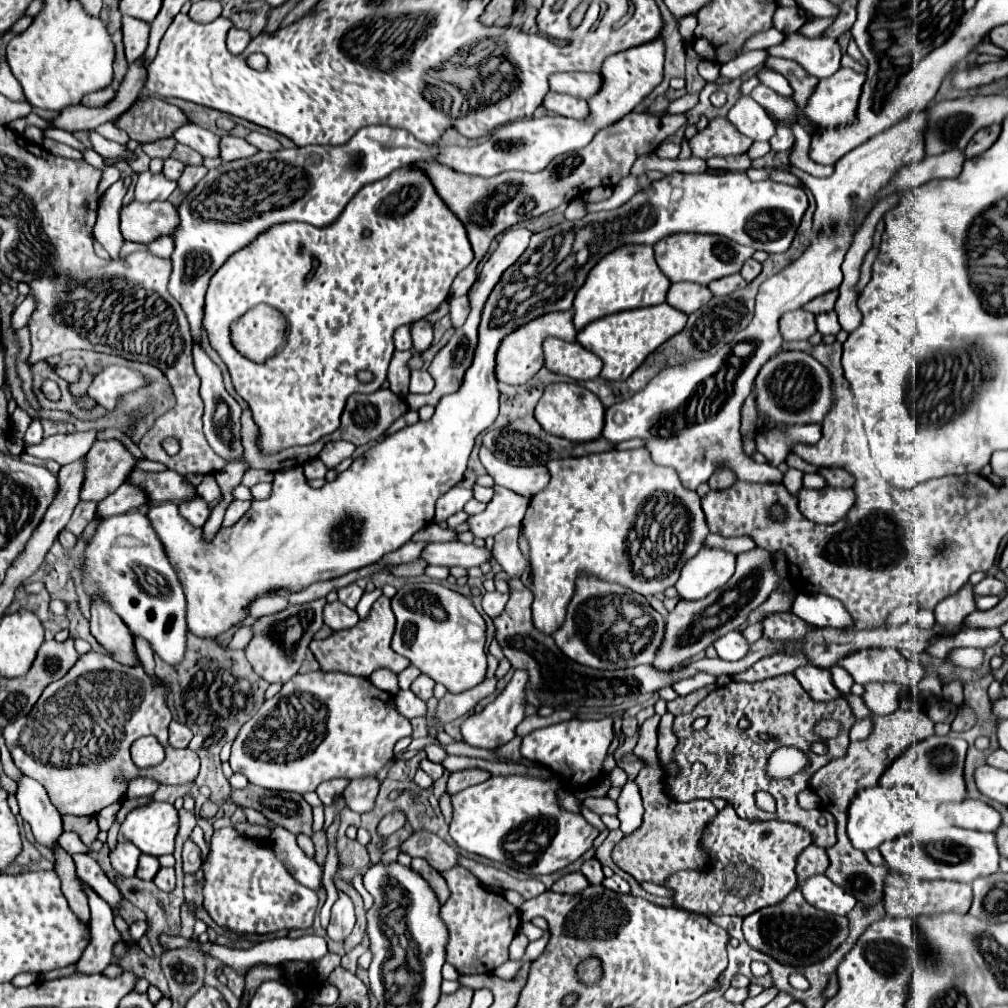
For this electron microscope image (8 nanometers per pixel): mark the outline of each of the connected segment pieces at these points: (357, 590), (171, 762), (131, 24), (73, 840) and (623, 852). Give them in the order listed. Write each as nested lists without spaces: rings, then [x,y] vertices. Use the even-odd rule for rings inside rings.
[[[348,584],[348,586],[344,586],[344,588],[338,590],[338,600],[342,604],[346,604],[348,608],[356,608],[356,604],[362,598],[362,594],[364,594],[364,590],[358,584]]]
[[[94,652],[82,654],[78,662],[70,668],[70,672],[52,682],[38,702],[34,704],[32,712],[26,718],[20,718],[18,722],[2,728],[2,734],[6,738],[6,746],[12,754],[14,764],[22,770],[22,774],[38,780],[46,792],[50,794],[50,800],[58,808],[60,814],[72,814],[72,816],[96,816],[102,808],[120,802],[128,782],[138,776],[150,776],[158,784],[172,784],[172,786],[186,786],[194,784],[200,768],[200,758],[190,748],[172,748],[168,746],[168,724],[172,720],[170,708],[168,708],[168,684],[160,678],[150,678],[142,664],[136,666],[124,666],[116,660],[112,660],[106,652]],[[140,736],[156,736],[160,744],[166,750],[166,758],[162,764],[152,768],[138,768],[134,766],[130,758],[130,746]]]
[[[124,16],[122,22],[124,28],[124,46],[126,46],[126,60],[128,64],[136,62],[138,58],[142,58],[142,54],[148,48],[148,38],[150,38],[150,24],[142,22],[138,18],[130,18]]]
[[[64,832],[64,836],[60,838],[62,842],[62,848],[68,852],[68,854],[76,854],[76,852],[94,852],[94,850],[100,850],[103,847],[103,843],[96,840],[96,844],[92,846],[86,846],[82,844],[80,836],[76,832]]]
[[[654,714],[648,718],[640,729],[639,740],[634,748],[634,755],[644,758],[644,766],[640,770],[640,774],[636,776],[636,782],[638,782],[638,788],[640,788],[640,794],[642,794],[642,802],[644,802],[644,822],[642,826],[630,834],[630,836],[624,836],[612,850],[612,860],[628,874],[632,874],[636,878],[636,882],[652,882],[652,884],[658,884],[662,886],[672,874],[680,872],[680,870],[708,870],[710,868],[710,852],[702,846],[700,838],[706,830],[706,826],[716,818],[718,810],[716,806],[712,806],[710,800],[692,800],[692,802],[678,802],[674,798],[670,798],[666,794],[666,772],[660,768],[658,764],[658,726],[659,716]]]

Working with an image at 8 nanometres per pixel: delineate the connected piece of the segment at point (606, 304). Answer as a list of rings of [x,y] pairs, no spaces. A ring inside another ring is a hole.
[[[622,246],[622,250],[614,250],[590,270],[582,290],[578,290],[574,298],[574,324],[576,330],[582,330],[586,324],[634,308],[646,308],[666,302],[666,294],[670,290],[670,280],[662,274],[654,260],[652,246]]]

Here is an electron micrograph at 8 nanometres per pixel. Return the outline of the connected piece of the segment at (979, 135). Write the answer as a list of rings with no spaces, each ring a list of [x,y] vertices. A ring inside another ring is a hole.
[[[998,124],[978,130],[978,132],[974,134],[972,142],[970,142],[970,144],[966,146],[966,150],[964,150],[966,158],[974,158],[974,156],[986,152],[986,150],[998,140],[998,136],[1000,136],[1000,126],[998,126]]]

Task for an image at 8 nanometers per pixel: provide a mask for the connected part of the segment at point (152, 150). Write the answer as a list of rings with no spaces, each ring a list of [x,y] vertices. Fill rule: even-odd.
[[[166,138],[166,140],[160,140],[160,142],[150,142],[150,144],[144,144],[142,150],[150,156],[150,158],[160,158],[160,160],[166,160],[170,158],[174,146],[178,142],[174,138]]]

